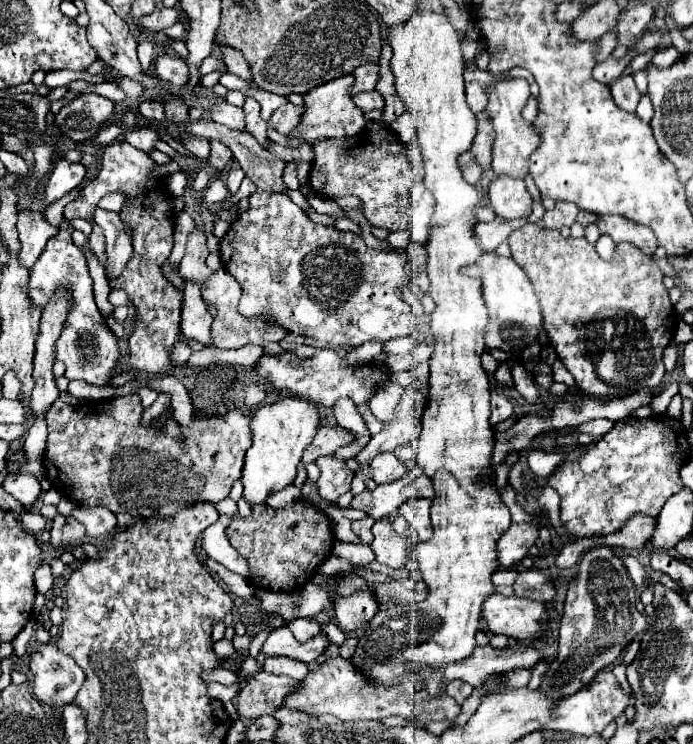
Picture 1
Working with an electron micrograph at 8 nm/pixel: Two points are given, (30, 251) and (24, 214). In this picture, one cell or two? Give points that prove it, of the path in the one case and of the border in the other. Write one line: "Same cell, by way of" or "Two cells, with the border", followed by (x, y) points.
Same cell, by way of (25, 233)

